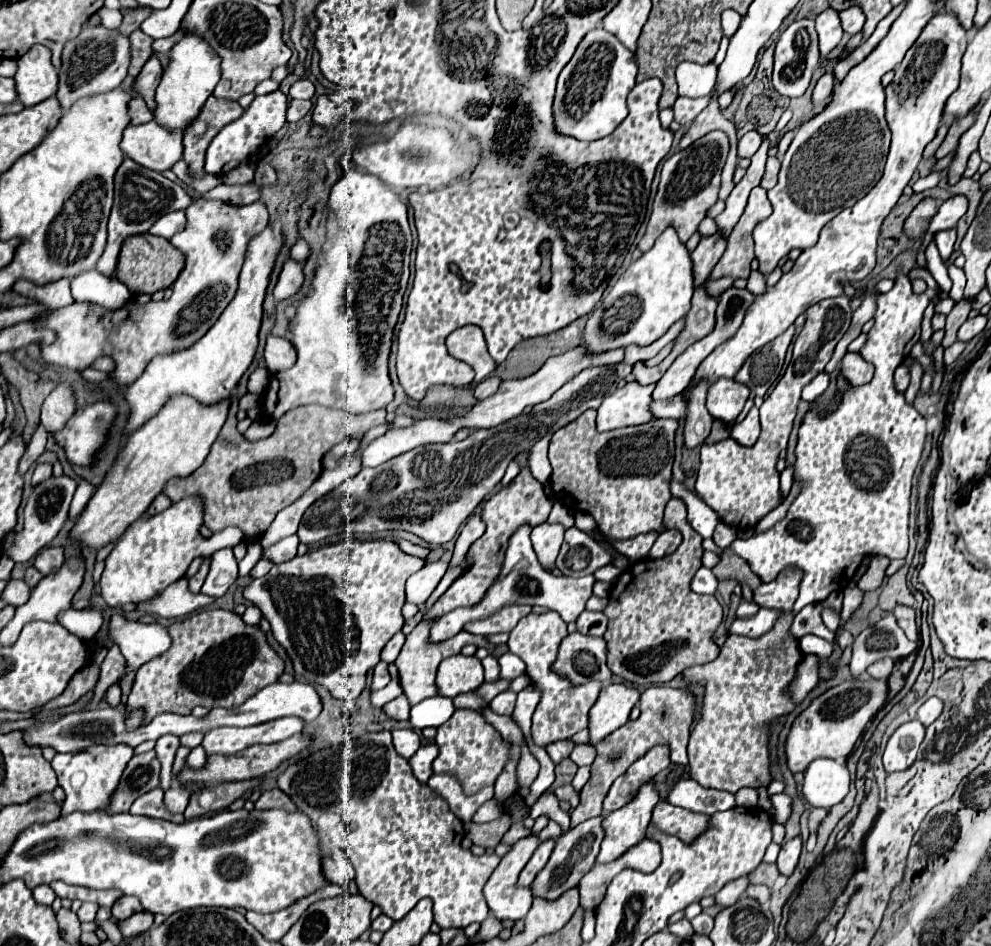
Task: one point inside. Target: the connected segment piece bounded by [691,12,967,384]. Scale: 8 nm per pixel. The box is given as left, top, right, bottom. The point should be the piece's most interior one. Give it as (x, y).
(929, 74)

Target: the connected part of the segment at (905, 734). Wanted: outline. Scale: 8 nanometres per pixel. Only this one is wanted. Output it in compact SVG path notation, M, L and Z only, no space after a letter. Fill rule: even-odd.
M911 720L901 724L889 738L885 754L883 754L883 766L887 772L905 770L915 762L919 744L925 736L925 728L919 720Z

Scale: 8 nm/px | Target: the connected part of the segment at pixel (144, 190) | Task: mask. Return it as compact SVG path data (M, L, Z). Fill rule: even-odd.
M125 158L115 174L115 202L113 202L113 210L109 216L109 238L107 238L105 252L97 264L97 270L107 276L115 274L117 256L127 236L147 232L149 226L157 222L157 218L169 212L175 212L175 210L185 210L191 206L191 202L195 202L195 198L191 198L187 190L183 190L179 184L165 178L161 172L145 170L143 166L137 166L131 158Z

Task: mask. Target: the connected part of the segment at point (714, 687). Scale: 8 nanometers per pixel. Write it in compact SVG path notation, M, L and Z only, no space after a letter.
M789 570L789 574L779 574L773 582L761 584L755 590L755 602L759 606L783 610L775 628L761 638L727 638L717 660L683 672L687 684L705 684L701 720L689 740L689 774L703 788L717 788L735 794L743 786L757 788L771 782L767 728L775 718L789 714L795 708L783 690L793 680L795 668L803 658L797 638L789 634L793 622L791 608L797 600L799 584L801 574L797 574L797 570Z

